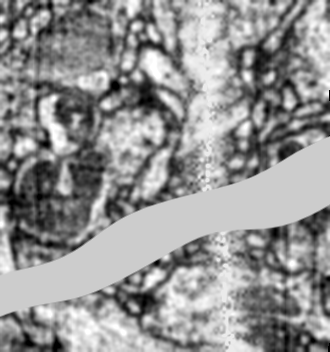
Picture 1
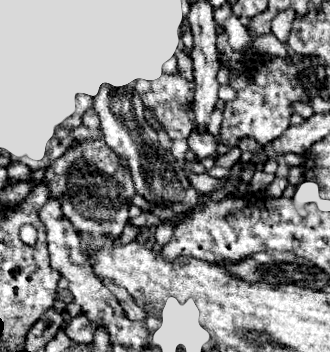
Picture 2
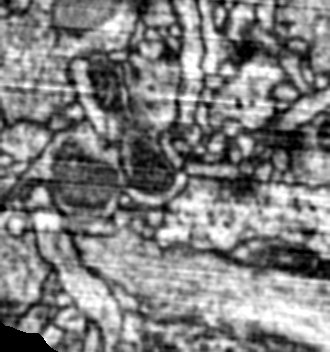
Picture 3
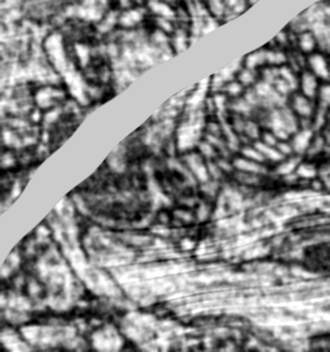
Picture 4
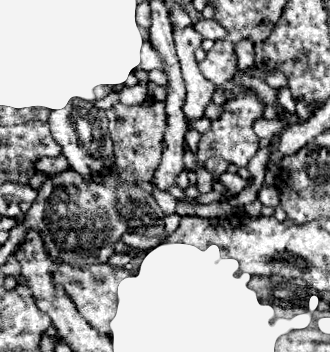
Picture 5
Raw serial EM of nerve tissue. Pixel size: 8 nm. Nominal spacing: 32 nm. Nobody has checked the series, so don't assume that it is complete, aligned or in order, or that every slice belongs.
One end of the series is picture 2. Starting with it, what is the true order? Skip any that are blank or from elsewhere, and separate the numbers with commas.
2, 3, 5, 4, 1

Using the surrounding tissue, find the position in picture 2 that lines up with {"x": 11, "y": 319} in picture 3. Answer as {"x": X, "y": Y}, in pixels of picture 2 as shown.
{"x": 19, "y": 328}

